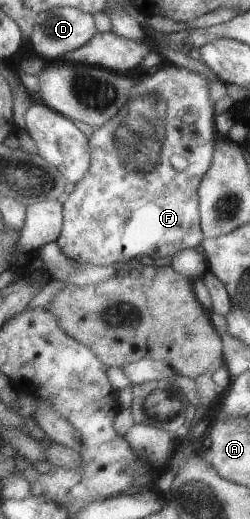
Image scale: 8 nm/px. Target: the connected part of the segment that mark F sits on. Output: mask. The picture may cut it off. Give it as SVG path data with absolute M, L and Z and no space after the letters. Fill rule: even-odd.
M165 63L159 67L154 75L145 75L138 83L136 83L127 98L127 103L119 110L115 117L109 122L104 123L100 128L94 128L94 134L89 139L90 150L92 151L92 161L89 171L76 182L75 190L63 204L64 222L61 233L57 238L57 245L62 252L76 261L79 266L111 266L113 263L127 263L131 259L143 259L146 255L151 259L159 259L160 257L168 257L171 259L180 251L197 248L205 239L202 227L200 226L199 196L198 189L203 179L203 175L211 167L214 146L216 145L216 126L215 117L217 115L214 102L209 98L210 79L200 73L191 71L189 68L178 66L171 63Z

